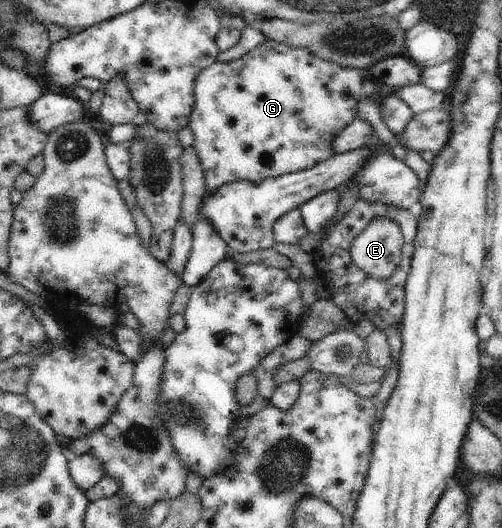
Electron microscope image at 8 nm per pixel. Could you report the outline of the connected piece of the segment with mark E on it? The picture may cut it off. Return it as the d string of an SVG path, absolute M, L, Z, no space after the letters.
M373 217L349 247L352 263L369 276L389 280L402 253L401 227L390 218Z

